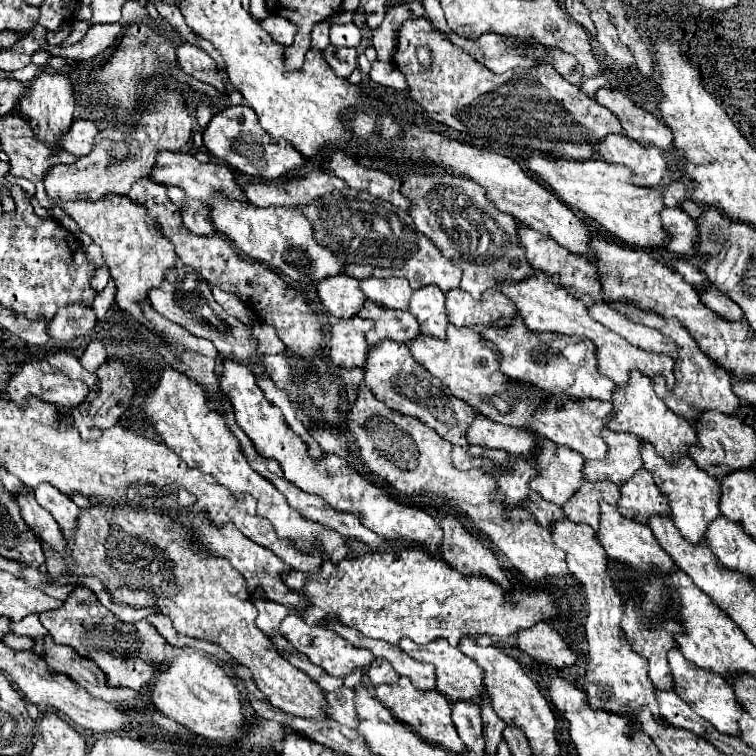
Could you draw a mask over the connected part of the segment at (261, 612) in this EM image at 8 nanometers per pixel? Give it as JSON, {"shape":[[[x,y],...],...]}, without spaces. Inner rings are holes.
{"shape":[[[262,600],[256,602],[258,608],[258,618],[256,618],[256,626],[268,634],[270,638],[274,638],[274,634],[280,634],[280,624],[282,620],[290,614],[290,610],[278,602],[270,602],[270,600]]]}

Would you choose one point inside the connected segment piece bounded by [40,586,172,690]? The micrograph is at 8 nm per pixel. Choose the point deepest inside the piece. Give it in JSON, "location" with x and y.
{"location":[126,652]}

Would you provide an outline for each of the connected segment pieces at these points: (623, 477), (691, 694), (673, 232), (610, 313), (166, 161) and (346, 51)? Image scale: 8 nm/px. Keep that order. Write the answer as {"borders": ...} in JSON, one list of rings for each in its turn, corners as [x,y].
{"borders":[[[[606,430],[606,444],[610,446],[610,456],[602,462],[586,462],[584,474],[590,482],[614,482],[622,486],[630,480],[638,468],[644,466],[642,462],[642,440],[636,434],[620,434]]],[[[672,648],[668,652],[668,662],[670,662],[670,670],[672,670],[672,676],[674,676],[674,692],[698,714],[702,716],[704,720],[708,720],[718,732],[722,734],[730,734],[730,736],[736,736],[734,734],[734,722],[738,722],[740,718],[740,704],[736,702],[734,698],[734,692],[732,692],[732,686],[720,676],[720,674],[714,674],[712,670],[704,670],[700,666],[694,666],[694,662],[686,660],[682,656],[682,652],[678,648]]],[[[664,208],[662,210],[662,224],[670,232],[670,242],[666,244],[668,250],[678,252],[682,256],[698,254],[694,248],[694,242],[698,238],[698,226],[696,226],[694,218],[690,218],[680,208]]],[[[596,302],[588,308],[588,312],[594,320],[598,320],[600,324],[618,332],[620,336],[628,338],[632,344],[640,346],[642,350],[650,350],[654,354],[666,354],[670,358],[678,358],[678,346],[670,336],[664,336],[662,332],[658,332],[650,326],[642,326],[638,322],[632,322],[630,318],[626,318],[618,310],[610,308],[608,304]]],[[[162,150],[158,154],[158,160],[156,160],[156,166],[152,168],[150,180],[154,182],[160,182],[160,184],[166,184],[166,186],[178,186],[186,192],[188,198],[198,198],[202,202],[206,202],[210,198],[212,192],[224,192],[226,196],[230,198],[236,198],[236,200],[246,200],[244,194],[242,194],[242,186],[236,182],[234,174],[230,172],[228,166],[224,164],[202,164],[198,162],[192,154],[188,152],[170,152],[170,150]]],[[[328,46],[322,54],[324,54],[326,62],[332,66],[332,70],[342,78],[348,78],[352,74],[352,70],[358,66],[358,50],[356,48]]]]}

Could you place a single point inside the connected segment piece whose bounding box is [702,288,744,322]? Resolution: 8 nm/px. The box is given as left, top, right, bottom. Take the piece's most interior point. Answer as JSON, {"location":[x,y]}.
{"location":[720,303]}

